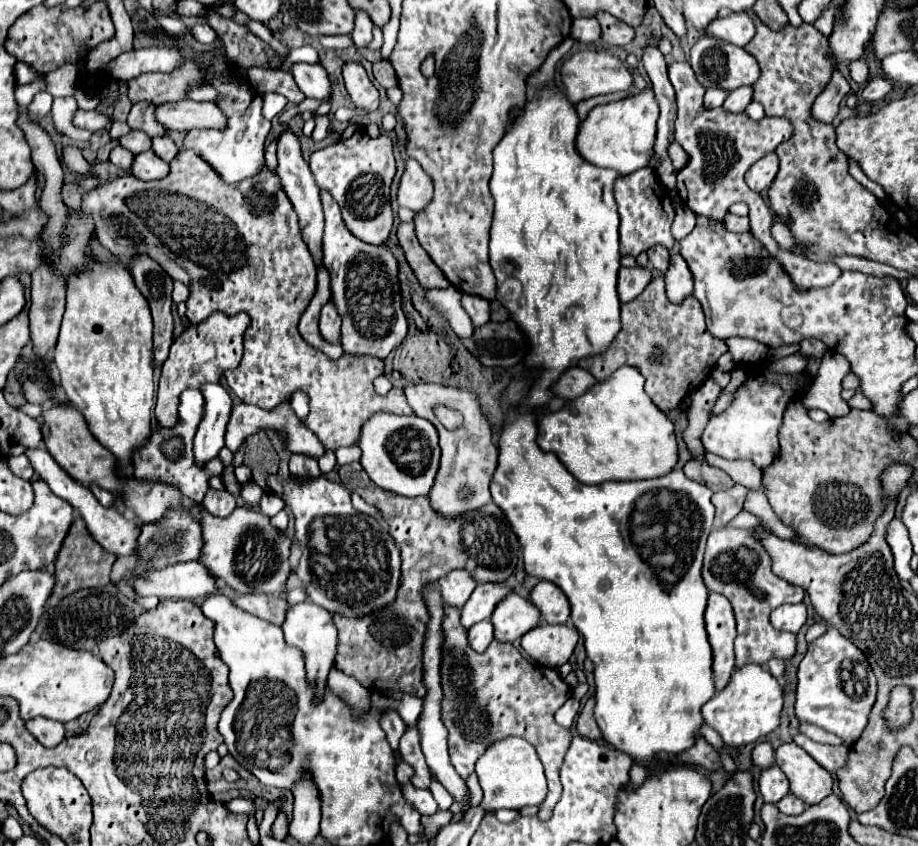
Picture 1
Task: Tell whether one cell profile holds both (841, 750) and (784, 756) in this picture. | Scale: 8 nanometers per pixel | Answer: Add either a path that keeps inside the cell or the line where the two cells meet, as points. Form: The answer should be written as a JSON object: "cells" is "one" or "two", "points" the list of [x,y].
{"cells":"two","points":[[794,742],[801,749],[807,751],[817,763],[820,763],[821,767],[832,773]]}

